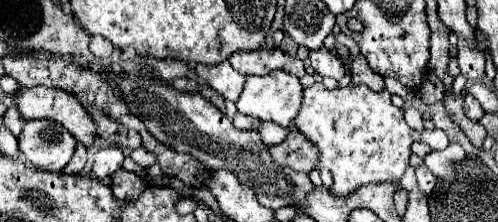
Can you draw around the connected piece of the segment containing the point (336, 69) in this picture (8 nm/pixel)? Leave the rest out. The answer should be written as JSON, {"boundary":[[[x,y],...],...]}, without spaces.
{"boundary":[[[318,48],[318,50],[312,50],[310,52],[310,62],[312,62],[312,68],[316,74],[320,76],[330,76],[334,80],[340,80],[346,70],[344,70],[344,64],[340,62],[338,56],[334,56],[328,48]]]}

